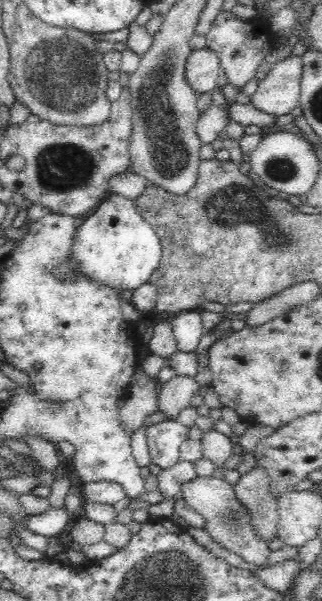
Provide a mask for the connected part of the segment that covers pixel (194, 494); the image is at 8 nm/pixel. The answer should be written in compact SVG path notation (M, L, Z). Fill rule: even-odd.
M222 474L197 477L191 482L185 482L178 496L187 505L193 507L193 510L205 517L205 526L202 529L207 531L221 546L238 554L247 563L263 565L268 560L267 555L271 552L267 547L269 542L260 538L256 530L253 530L248 508L236 497L233 485L224 481Z

